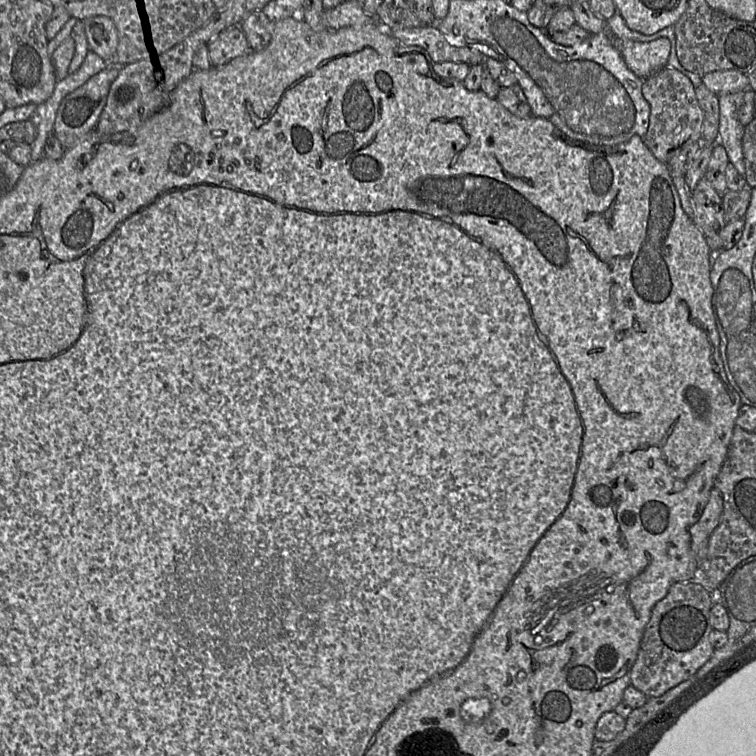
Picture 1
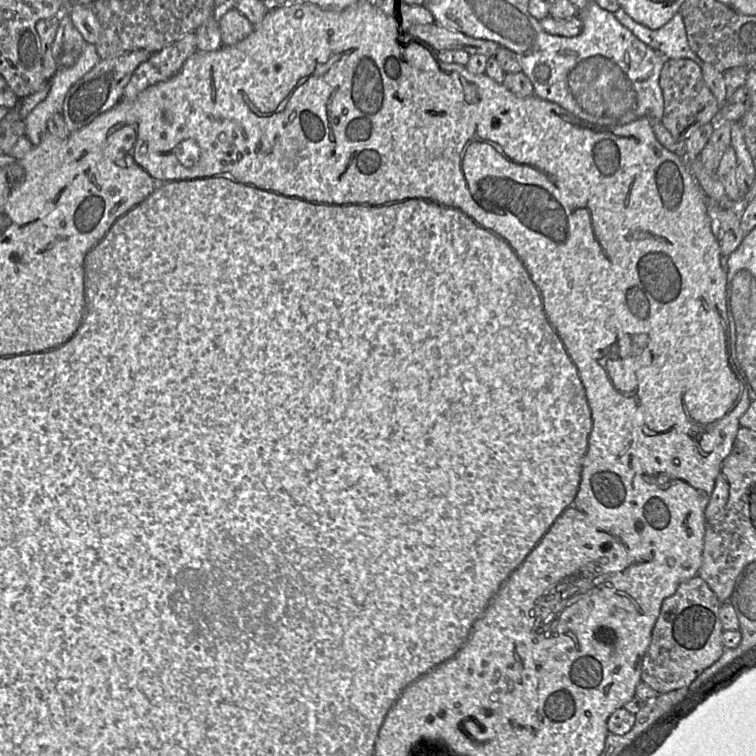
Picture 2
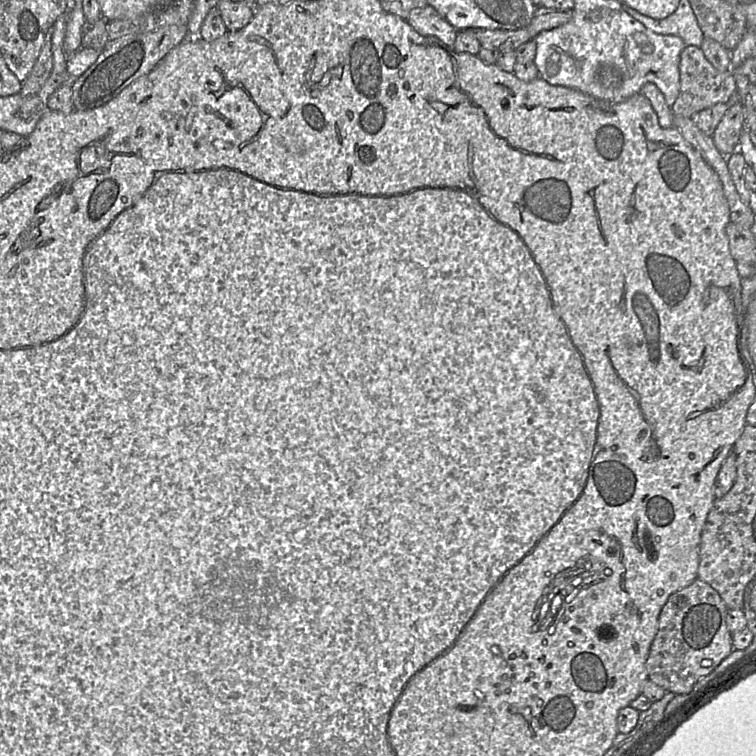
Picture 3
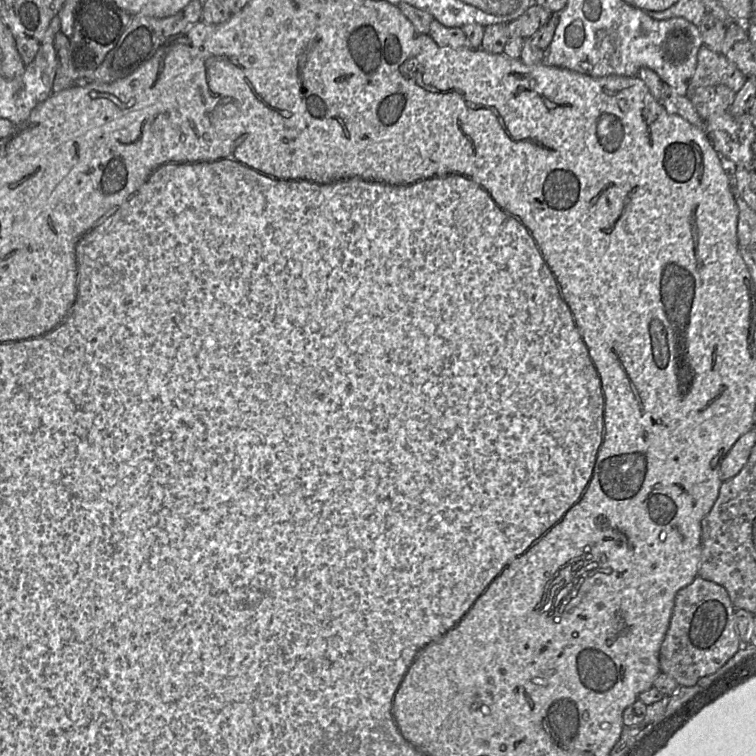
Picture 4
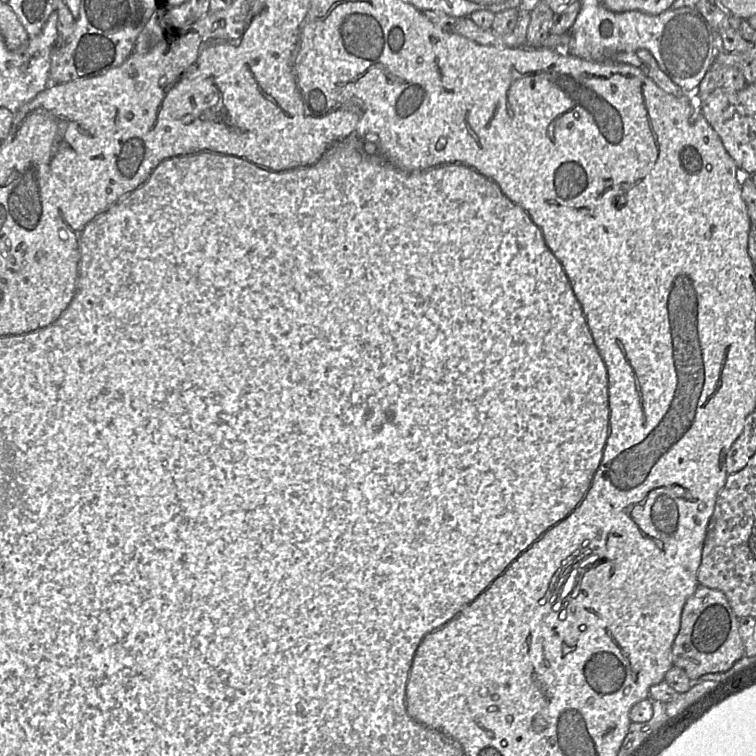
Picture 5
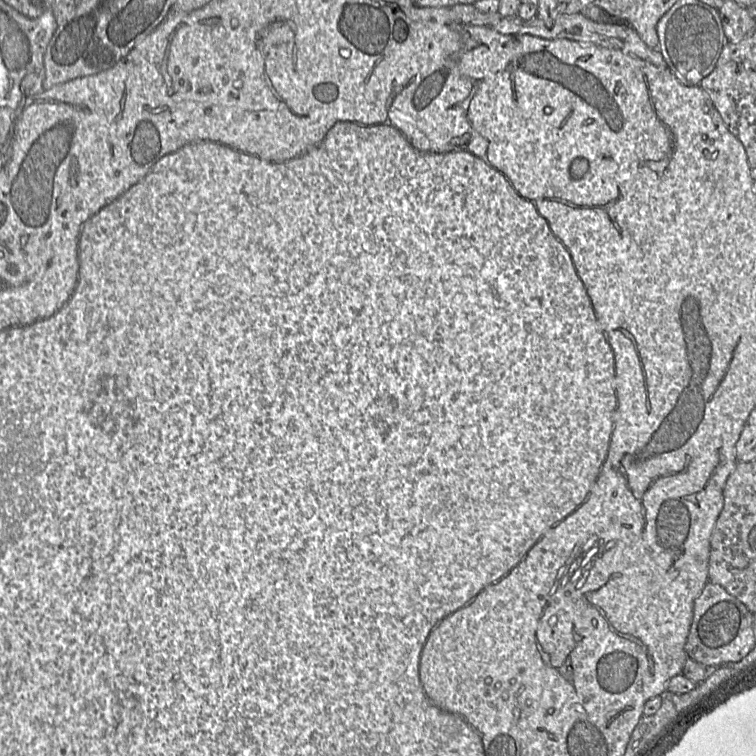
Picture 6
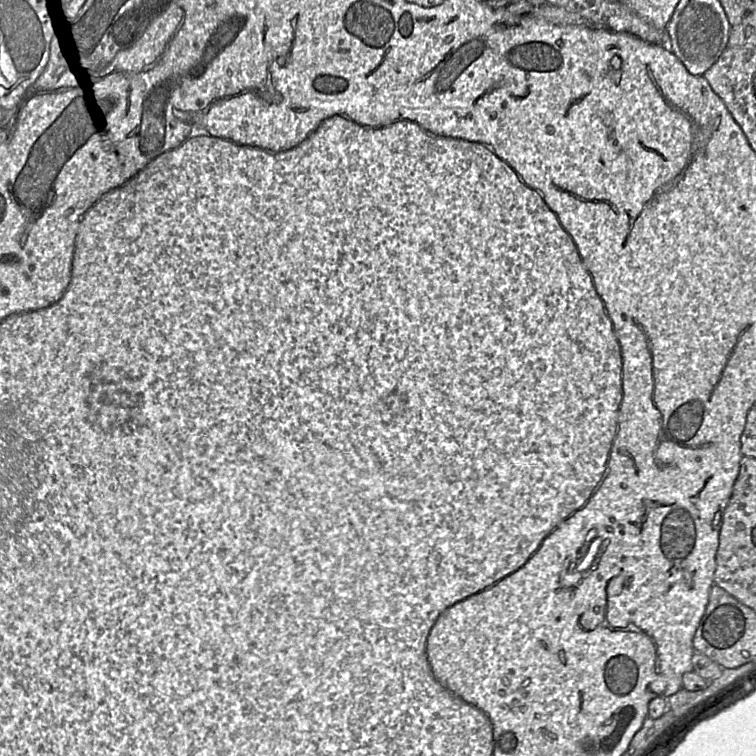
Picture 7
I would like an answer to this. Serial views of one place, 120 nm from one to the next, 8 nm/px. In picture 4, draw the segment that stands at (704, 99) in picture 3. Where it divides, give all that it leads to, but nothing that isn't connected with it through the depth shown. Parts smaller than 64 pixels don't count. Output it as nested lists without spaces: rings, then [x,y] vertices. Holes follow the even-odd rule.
[[[702,46],[698,51],[697,66],[686,96],[692,97],[698,88],[714,85],[725,85],[738,93],[747,79],[725,55]]]

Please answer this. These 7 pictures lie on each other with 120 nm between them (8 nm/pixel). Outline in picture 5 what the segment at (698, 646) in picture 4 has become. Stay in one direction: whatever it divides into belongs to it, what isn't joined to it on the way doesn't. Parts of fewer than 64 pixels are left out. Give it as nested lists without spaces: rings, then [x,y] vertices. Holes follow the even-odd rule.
[[[698,584],[681,612],[679,630],[672,646],[673,666],[684,670],[693,681],[705,674],[728,670],[743,656],[738,617],[726,596],[720,590]]]

